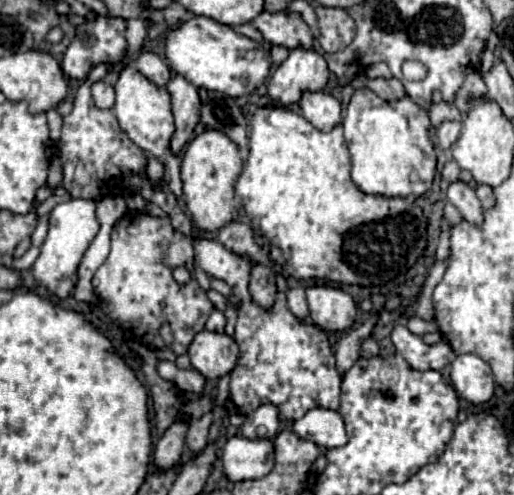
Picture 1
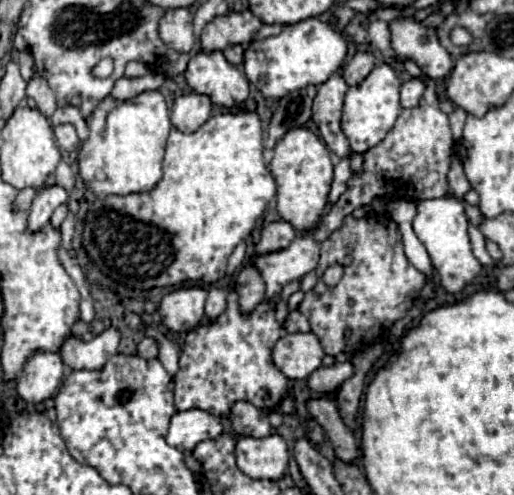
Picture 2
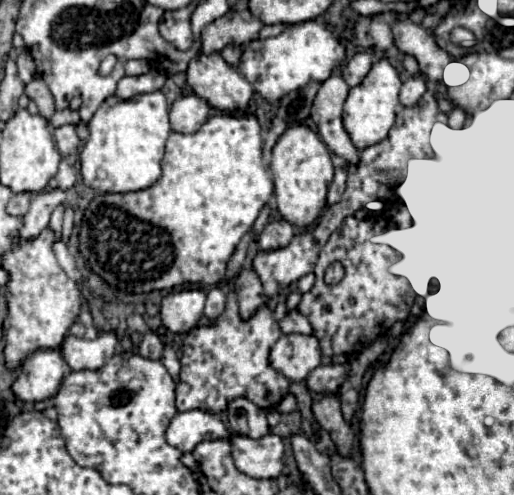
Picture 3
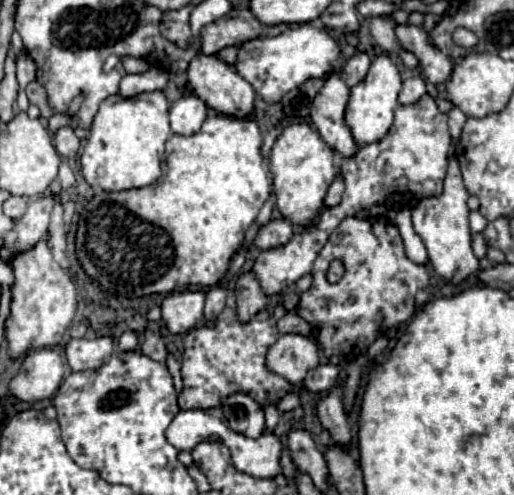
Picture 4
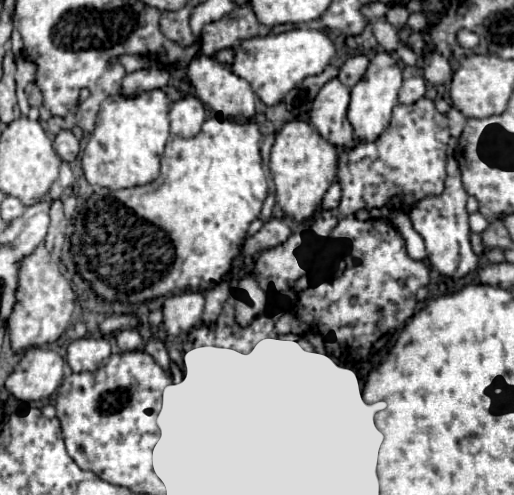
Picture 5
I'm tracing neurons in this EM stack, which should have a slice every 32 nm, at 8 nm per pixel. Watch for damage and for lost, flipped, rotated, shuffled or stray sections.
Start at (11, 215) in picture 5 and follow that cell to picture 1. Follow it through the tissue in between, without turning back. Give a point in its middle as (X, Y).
(484, 193)

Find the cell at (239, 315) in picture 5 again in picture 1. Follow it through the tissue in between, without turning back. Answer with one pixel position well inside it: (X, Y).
(262, 287)

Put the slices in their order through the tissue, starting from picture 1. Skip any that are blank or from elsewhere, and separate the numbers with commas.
1, 2, 3, 4, 5

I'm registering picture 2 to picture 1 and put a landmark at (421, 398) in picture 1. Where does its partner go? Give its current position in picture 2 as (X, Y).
(92, 398)

